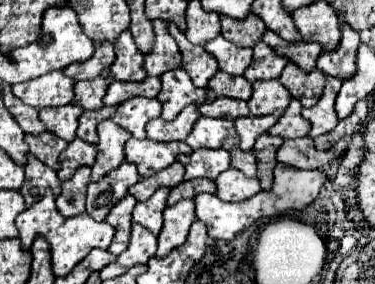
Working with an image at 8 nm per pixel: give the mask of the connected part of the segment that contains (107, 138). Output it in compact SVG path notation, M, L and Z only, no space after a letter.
M111 119L99 123L97 133L99 133L99 145L97 145L99 153L95 165L91 167L93 171L91 181L99 181L101 177L105 177L109 171L117 169L125 161L125 143L127 139L131 139L131 133L111 123Z

